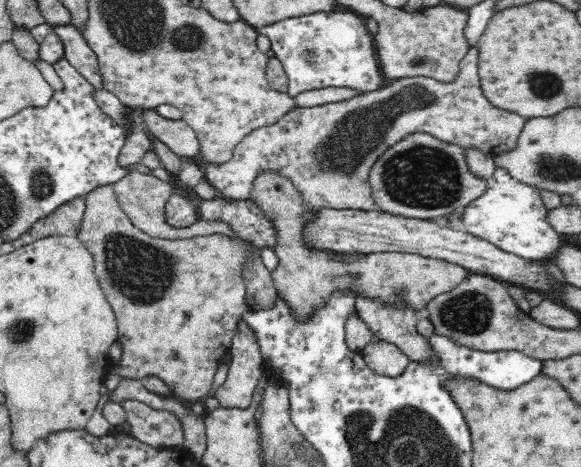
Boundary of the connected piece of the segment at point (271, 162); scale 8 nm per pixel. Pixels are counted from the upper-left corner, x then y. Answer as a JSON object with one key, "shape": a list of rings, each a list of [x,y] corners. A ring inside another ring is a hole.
{"shape":[[[470,47],[460,64],[455,80],[443,83],[429,77],[405,77],[388,82],[380,90],[362,93],[349,100],[327,102],[311,108],[292,108],[275,124],[257,128],[245,135],[234,148],[231,160],[225,164],[209,164],[197,152],[197,162],[205,173],[205,179],[212,184],[218,195],[229,199],[250,198],[255,177],[264,170],[277,169],[299,189],[303,201],[318,209],[370,211],[377,206],[372,198],[368,183],[369,169],[392,144],[414,132],[427,132],[441,141],[457,144],[463,148],[476,148],[492,157],[501,151],[515,148],[519,135],[526,123],[519,113],[501,109],[491,104],[484,96],[478,75],[479,51]]]}

